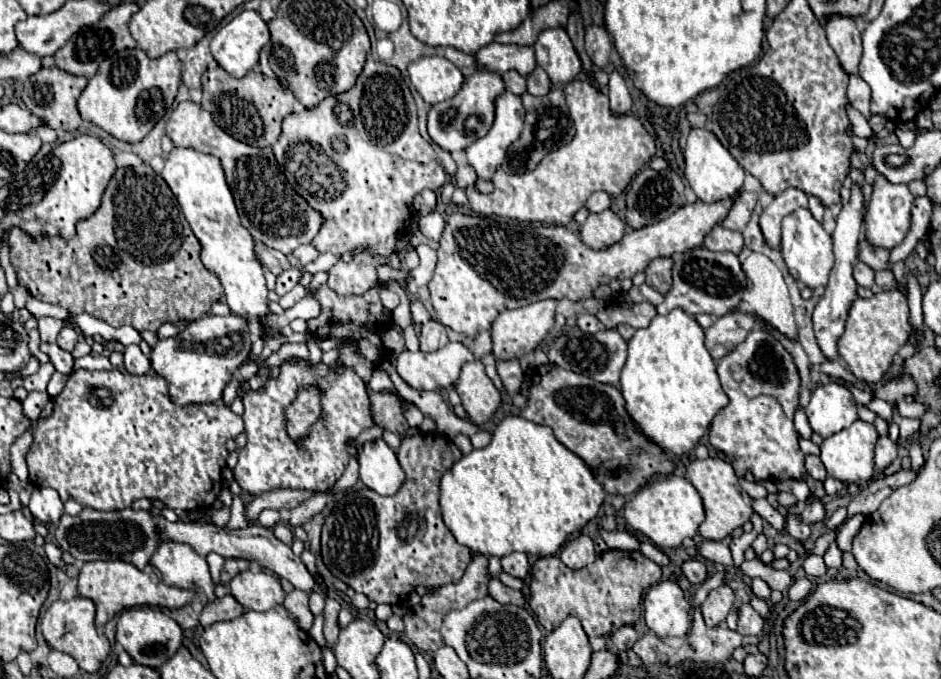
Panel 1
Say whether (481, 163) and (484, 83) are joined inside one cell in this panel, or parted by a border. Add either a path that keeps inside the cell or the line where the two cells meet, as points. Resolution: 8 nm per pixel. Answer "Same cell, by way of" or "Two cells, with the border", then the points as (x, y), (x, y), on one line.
Two cells, with the border (462, 153), (467, 146), (474, 144), (475, 140), (479, 140), (479, 138), (487, 135), (495, 121), (495, 100), (500, 96), (500, 93), (506, 91)

